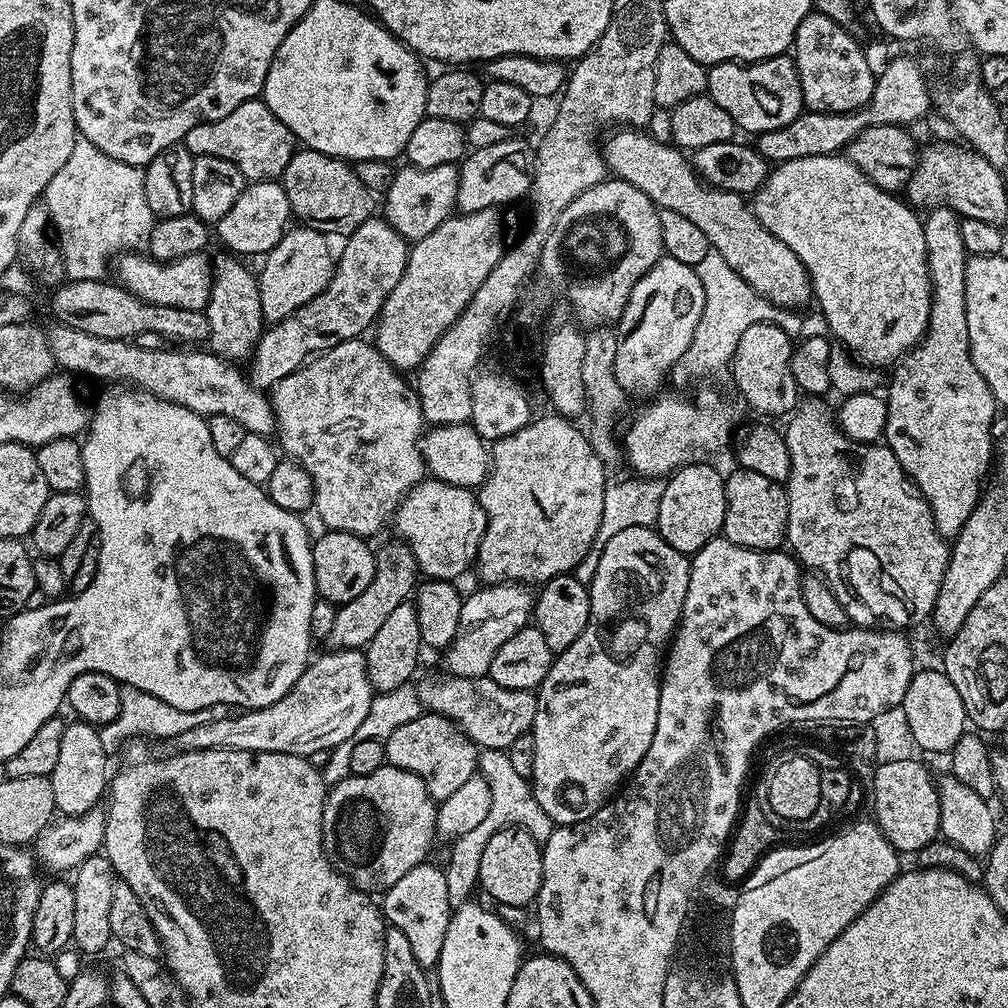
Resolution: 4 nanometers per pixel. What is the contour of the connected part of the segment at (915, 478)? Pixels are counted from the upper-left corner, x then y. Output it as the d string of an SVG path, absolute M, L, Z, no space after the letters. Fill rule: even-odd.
M937 206L923 217L924 221L924 237L926 238L926 250L928 251L928 273L930 274L930 282L932 283L932 309L930 310L930 318L928 319L928 328L924 332L924 336L919 344L912 349L911 353L903 357L902 362L895 365L896 373L892 376L892 385L888 388L888 396L886 395L886 403L888 405L888 413L886 414L886 426L882 437L883 443L892 451L894 458L898 458L898 462L902 466L902 470L912 483L915 484L918 491L924 495L925 502L932 507L934 520L938 526L938 530L946 538L956 538L960 533L960 528L970 518L970 514L980 503L982 495L982 487L980 483L984 480L984 471L988 468L988 462L994 458L994 425L997 423L996 411L998 405L990 386L986 384L986 378L982 376L974 366L972 355L968 349L968 327L966 326L966 262L968 261L968 251L962 246L962 226L960 225L961 217L956 215L953 208Z

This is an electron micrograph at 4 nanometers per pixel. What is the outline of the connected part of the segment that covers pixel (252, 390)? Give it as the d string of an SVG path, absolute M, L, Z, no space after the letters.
M59 322L47 325L50 354L54 354L57 369L68 374L93 376L96 380L109 380L112 386L131 386L141 392L149 392L166 402L186 406L194 414L210 417L226 414L244 427L245 432L271 437L276 430L276 415L271 399L261 389L244 381L235 363L211 350L180 350L170 352L161 346L154 350L139 348L134 342L98 338L77 328Z

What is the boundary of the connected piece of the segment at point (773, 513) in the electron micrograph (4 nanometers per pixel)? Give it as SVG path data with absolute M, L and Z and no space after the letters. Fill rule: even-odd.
M737 467L735 471L727 473L724 482L726 518L723 539L759 552L779 549L776 547L783 545L788 535L788 493L785 485L762 474L754 474L754 470Z

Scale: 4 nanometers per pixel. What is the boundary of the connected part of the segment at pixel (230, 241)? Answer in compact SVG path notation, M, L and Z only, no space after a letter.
M258 180L249 183L238 194L238 202L230 206L226 218L222 218L214 226L214 232L220 235L220 240L225 244L229 253L240 258L248 256L263 257L284 237L293 219L292 207L284 193L283 183L274 180Z

